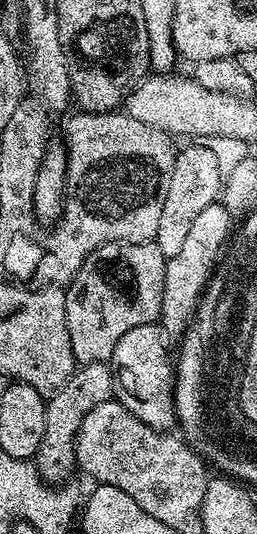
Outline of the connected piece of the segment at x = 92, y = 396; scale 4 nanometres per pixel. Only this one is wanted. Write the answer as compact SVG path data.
M99 361L77 368L76 372L66 379L64 386L53 393L46 401L46 431L42 435L42 443L38 447L34 464L45 482L64 483L73 472L77 472L76 463L76 436L87 415L95 405L101 405L113 400L112 366Z

